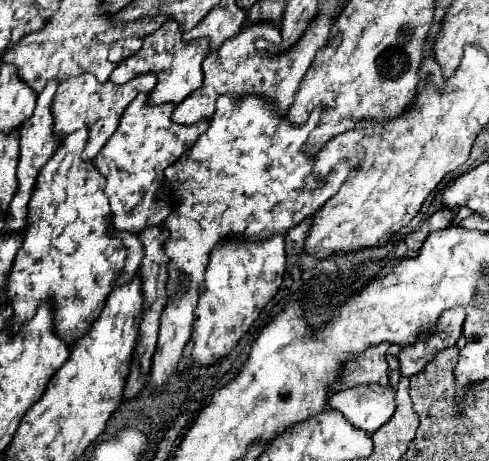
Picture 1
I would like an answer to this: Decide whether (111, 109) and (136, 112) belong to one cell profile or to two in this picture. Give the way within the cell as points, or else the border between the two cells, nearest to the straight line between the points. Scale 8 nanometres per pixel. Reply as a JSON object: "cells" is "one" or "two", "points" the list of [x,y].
{"cells":"two","points":[[93,161],[120,125],[120,118],[124,110],[130,105],[130,102],[135,100],[138,94],[146,93],[148,95]]}

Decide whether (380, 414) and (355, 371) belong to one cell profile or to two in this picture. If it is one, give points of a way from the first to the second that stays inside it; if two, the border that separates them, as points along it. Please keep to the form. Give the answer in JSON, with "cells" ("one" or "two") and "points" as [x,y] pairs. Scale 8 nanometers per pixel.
{"cells":"two","points":[[331,395],[335,394],[336,392],[341,392],[342,390],[347,390],[358,386],[367,386],[373,383],[378,383],[384,386],[389,385]]}

